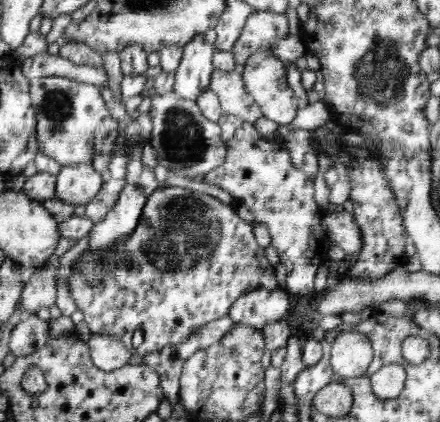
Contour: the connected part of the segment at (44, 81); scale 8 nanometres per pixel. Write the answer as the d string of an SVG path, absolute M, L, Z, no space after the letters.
M62 77L36 78L29 80L29 86L36 111L39 151L61 165L88 164L107 175L119 122L111 117L98 88Z

